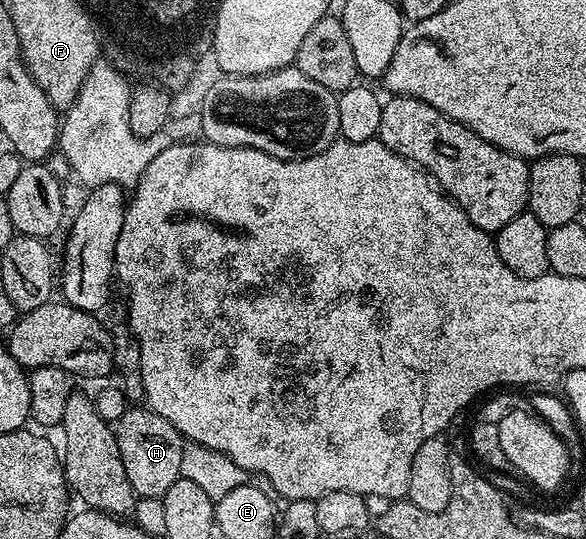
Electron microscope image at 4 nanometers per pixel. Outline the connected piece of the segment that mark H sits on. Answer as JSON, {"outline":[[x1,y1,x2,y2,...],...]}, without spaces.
{"outline":[[147,406,129,407,122,418,115,421,114,429,118,450,121,451,122,466,125,467,126,478,129,479,135,495,164,497,166,490,170,490,170,486,181,479,182,454,186,441,179,430]]}

